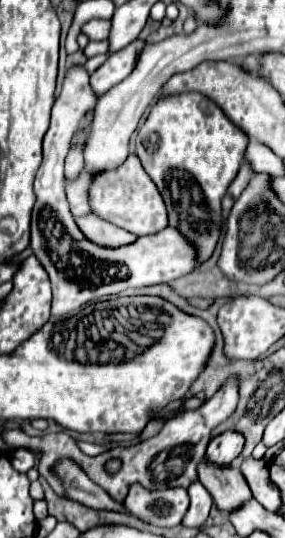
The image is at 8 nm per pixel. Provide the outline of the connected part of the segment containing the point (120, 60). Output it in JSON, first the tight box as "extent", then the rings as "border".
{"extent":[90,38,146,96],"border":[[[142,38],[134,40],[120,52],[110,54],[108,60],[96,72],[92,72],[90,84],[98,96],[104,94],[106,90],[110,90],[114,84],[122,82],[134,70],[136,60],[140,56],[140,48],[144,48],[144,44],[146,44],[146,40],[142,40]]]}

